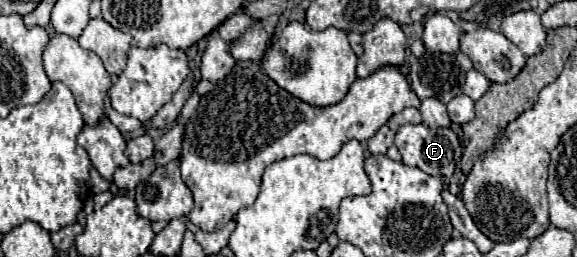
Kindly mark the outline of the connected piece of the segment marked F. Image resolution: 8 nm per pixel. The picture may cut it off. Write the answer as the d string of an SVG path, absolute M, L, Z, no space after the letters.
M406 123L396 131L394 145L398 147L402 161L408 167L418 167L424 173L430 173L434 177L452 177L456 159L460 153L460 139L458 133L452 127L438 127L438 129L428 129L424 125L412 125Z

